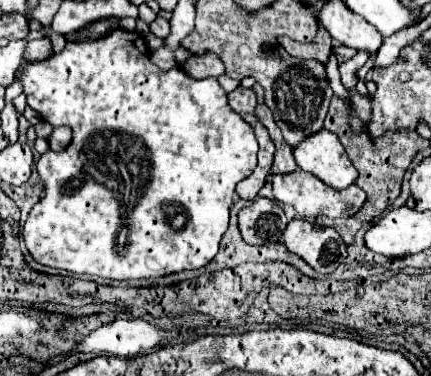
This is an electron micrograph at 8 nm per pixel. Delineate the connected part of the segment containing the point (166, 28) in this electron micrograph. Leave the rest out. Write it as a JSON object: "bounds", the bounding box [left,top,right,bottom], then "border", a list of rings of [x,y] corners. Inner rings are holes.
{"bounds":[150,18,170,38],"border":[[[156,18],[156,20],[150,24],[150,30],[152,30],[158,38],[166,38],[168,32],[170,32],[170,24],[168,24],[168,20],[164,20],[164,18]]]}

